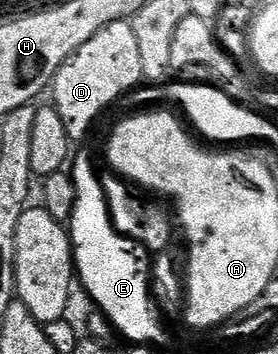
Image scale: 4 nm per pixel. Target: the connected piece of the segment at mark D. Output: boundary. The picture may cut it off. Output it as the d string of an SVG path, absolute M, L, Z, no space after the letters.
M118 19L97 31L84 45L80 45L78 52L54 74L52 105L57 109L68 137L71 141L78 141L89 133L94 118L109 103L116 102L125 91L132 90L137 83L142 82L140 53L132 25L127 20Z

